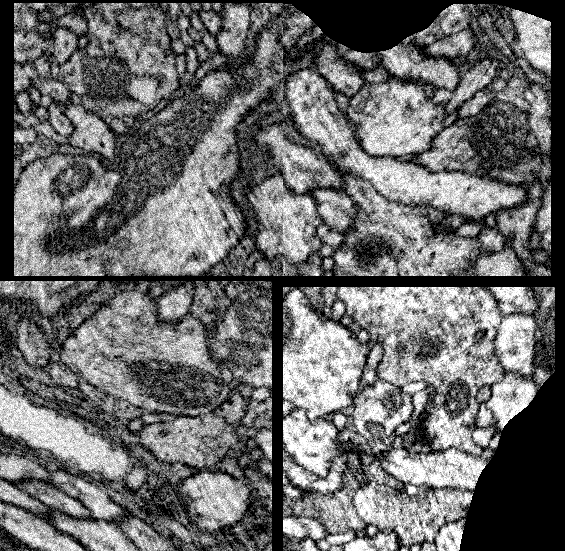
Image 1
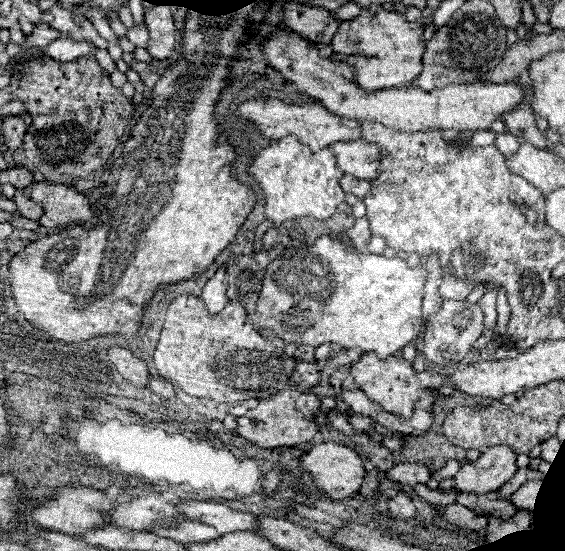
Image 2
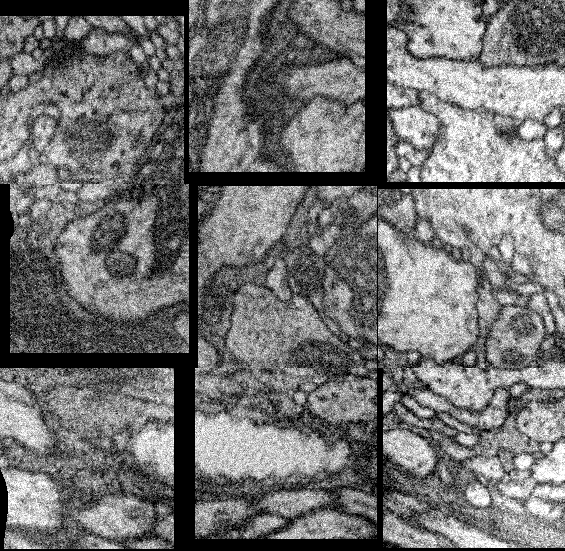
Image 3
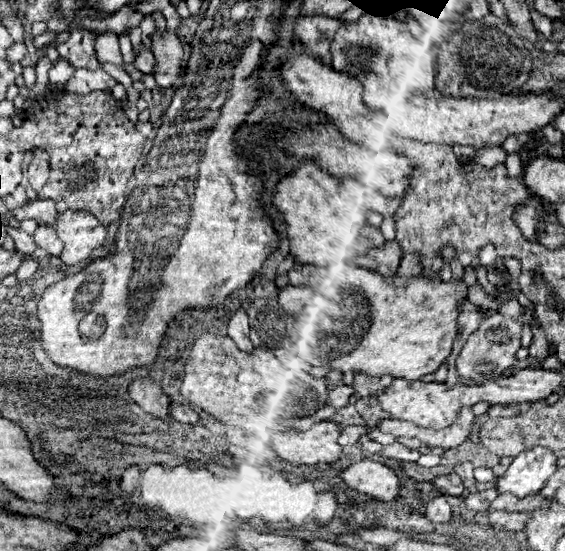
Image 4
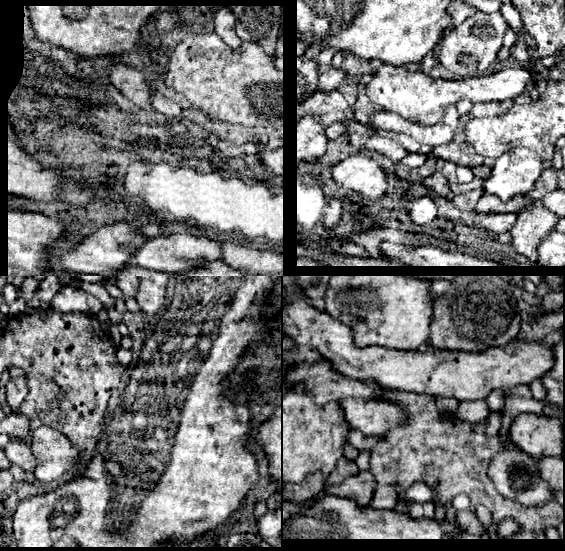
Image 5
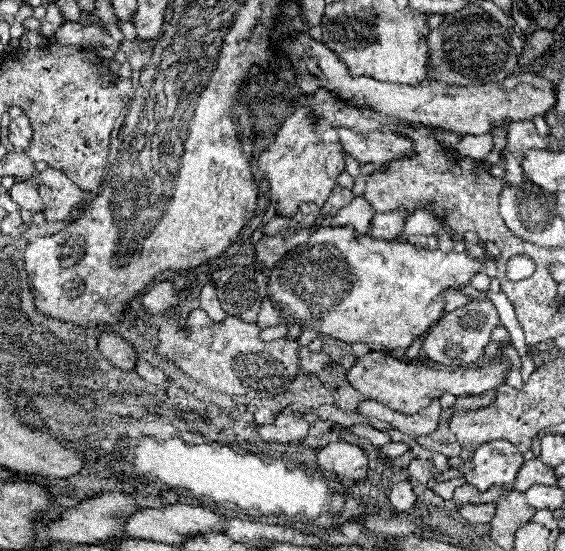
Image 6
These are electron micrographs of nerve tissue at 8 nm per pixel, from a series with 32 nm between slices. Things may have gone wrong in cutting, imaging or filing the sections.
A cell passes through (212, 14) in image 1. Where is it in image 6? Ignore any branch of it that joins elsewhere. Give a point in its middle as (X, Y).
(125, 4)

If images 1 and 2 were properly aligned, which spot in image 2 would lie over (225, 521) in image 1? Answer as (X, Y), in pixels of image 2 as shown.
(348, 488)

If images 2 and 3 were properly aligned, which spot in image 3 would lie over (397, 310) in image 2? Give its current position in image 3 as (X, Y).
(450, 312)

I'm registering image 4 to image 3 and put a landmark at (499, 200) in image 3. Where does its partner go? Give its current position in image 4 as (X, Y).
(479, 214)

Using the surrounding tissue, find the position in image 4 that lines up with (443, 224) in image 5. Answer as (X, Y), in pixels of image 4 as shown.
(459, 522)

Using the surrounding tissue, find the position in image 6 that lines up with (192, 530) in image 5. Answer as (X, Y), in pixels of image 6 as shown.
(188, 266)

